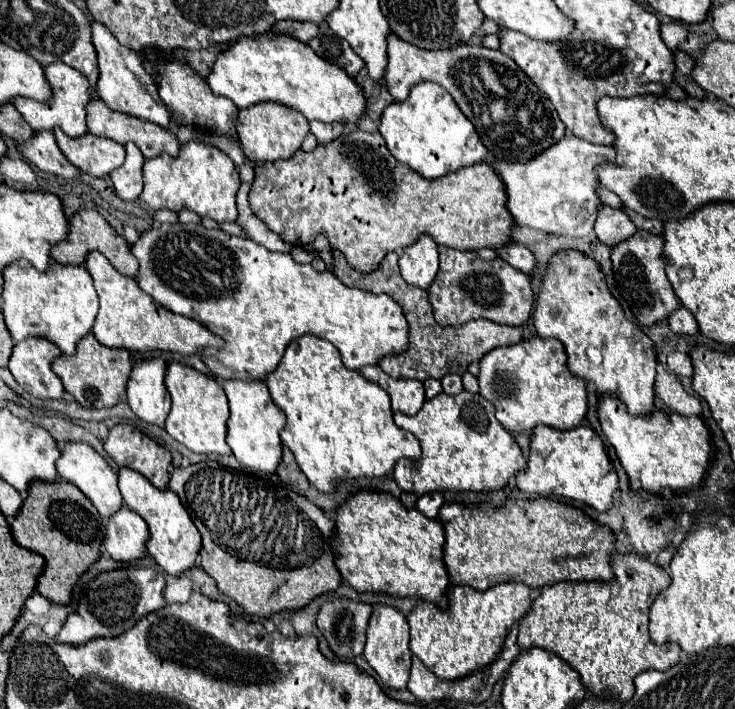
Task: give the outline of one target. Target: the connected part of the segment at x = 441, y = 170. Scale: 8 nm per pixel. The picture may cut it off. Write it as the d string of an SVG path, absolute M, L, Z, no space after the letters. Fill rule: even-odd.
M420 82L402 102L392 102L380 118L380 134L392 156L424 178L440 178L458 168L482 162L488 156L472 122L460 112L452 96L434 82Z

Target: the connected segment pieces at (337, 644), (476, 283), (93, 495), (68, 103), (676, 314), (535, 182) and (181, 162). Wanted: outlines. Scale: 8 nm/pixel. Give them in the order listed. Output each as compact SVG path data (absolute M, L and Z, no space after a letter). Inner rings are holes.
M332 596L320 606L316 624L326 636L332 652L338 658L352 660L364 650L370 614L370 604Z
M440 248L440 270L434 284L428 288L434 318L442 326L464 324L468 320L486 318L498 324L522 326L532 312L534 292L524 272L512 268L502 258L482 260L476 252L462 252L452 248Z
M66 442L66 446L60 450L60 460L56 462L56 470L58 470L60 478L72 482L78 490L84 492L84 496L88 496L88 500L96 506L96 510L100 512L102 518L112 516L122 506L122 496L118 490L116 472L110 468L110 464L104 460L104 456L98 454L90 444Z
M60 62L44 66L44 76L46 76L48 84L52 84L52 100L48 100L48 104L40 104L36 100L24 100L24 98L16 96L16 100L12 100L12 106L22 114L22 118L34 130L52 130L54 126L60 126L72 138L86 134L88 132L88 128L86 128L86 104L92 100L90 90L88 90L88 80L84 80L84 76L78 70L68 68Z
M680 306L668 316L668 324L676 334L696 334L698 332L698 324L694 316L684 306Z
M566 134L540 156L528 162L494 160L492 168L504 182L506 208L512 212L516 226L528 226L542 232L556 232L568 236L588 236L594 228L596 206L600 204L594 188L598 186L594 168L614 160L612 146L598 146L578 136Z
M188 142L180 148L178 156L156 156L144 162L144 192L142 200L148 210L168 208L180 212L182 208L194 210L200 216L210 216L218 224L224 220L234 222L238 216L236 210L236 192L240 188L240 176L234 162L216 146L204 142Z

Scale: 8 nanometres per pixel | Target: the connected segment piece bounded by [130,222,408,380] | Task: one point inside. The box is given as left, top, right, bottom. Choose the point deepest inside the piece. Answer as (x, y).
(257, 301)

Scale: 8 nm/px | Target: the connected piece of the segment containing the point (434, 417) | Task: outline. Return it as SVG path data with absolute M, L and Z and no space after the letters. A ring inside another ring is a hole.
M462 390L456 396L440 392L436 398L426 400L418 414L394 414L400 428L412 432L422 448L418 460L398 460L392 478L404 492L422 496L434 490L474 490L486 492L508 484L510 476L526 468L526 458L516 444L514 436L496 420L496 408L480 396Z

